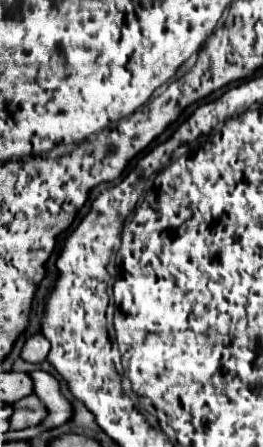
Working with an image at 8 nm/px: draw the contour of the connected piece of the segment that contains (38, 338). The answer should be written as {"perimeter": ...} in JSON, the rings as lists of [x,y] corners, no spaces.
{"perimeter":[[[35,334],[27,339],[27,345],[21,351],[21,357],[29,363],[41,363],[47,359],[51,348],[50,342],[41,334]]]}

